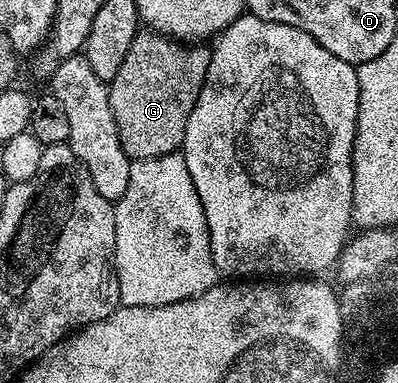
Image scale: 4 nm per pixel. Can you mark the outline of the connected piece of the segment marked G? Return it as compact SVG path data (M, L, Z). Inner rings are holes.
M151 29L136 32L126 61L122 61L108 84L110 109L114 109L118 137L129 159L153 159L183 148L186 121L190 121L190 113L206 81L211 56L211 50L204 45L182 43Z

